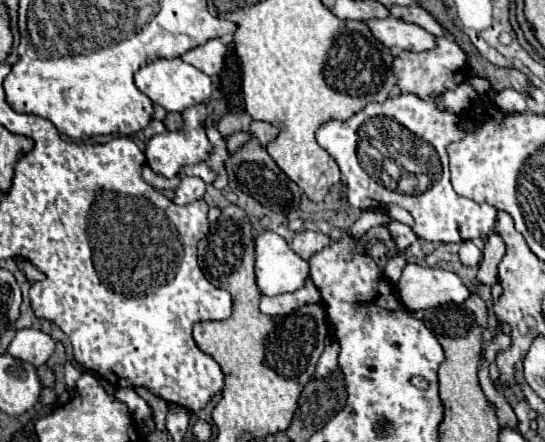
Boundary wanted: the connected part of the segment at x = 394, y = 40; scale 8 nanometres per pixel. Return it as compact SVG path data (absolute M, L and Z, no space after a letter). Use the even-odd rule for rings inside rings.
M393 16L385 20L369 20L367 24L373 28L373 36L377 36L377 40L381 40L387 48L401 48L411 52L435 48L435 36L417 24L409 24Z

